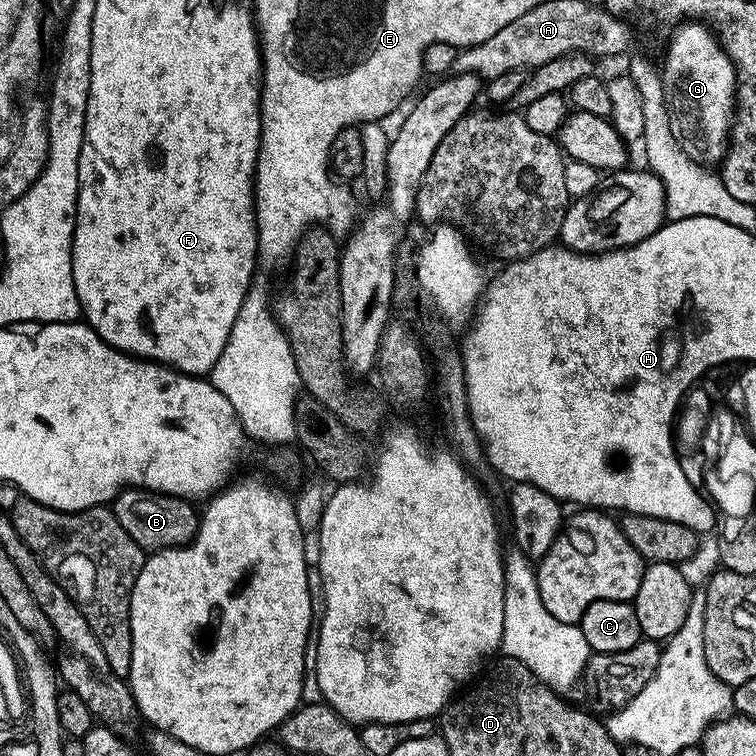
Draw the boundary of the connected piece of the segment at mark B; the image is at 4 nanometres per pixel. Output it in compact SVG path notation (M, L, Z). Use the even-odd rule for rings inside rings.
M125 487L124 491L111 501L110 507L114 518L118 518L122 530L126 530L126 534L130 534L130 538L134 538L134 542L138 542L138 546L145 554L161 552L167 548L180 548L184 544L189 544L196 537L196 531L200 525L201 513L193 501L184 500L181 496L167 496L161 492L150 492L146 488Z

